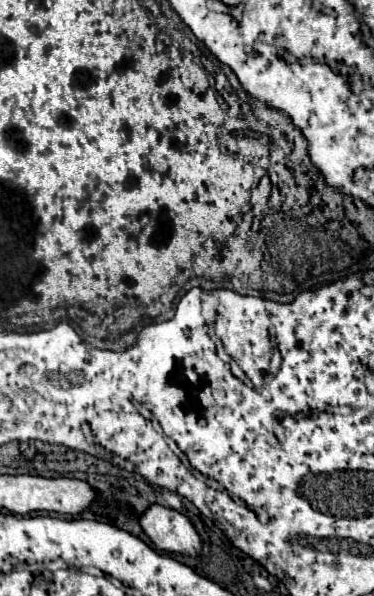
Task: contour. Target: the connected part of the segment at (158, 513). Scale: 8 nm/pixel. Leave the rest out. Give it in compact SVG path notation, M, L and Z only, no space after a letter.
M156 503L138 517L138 525L160 551L190 557L198 557L202 553L200 535L190 519L180 511Z

